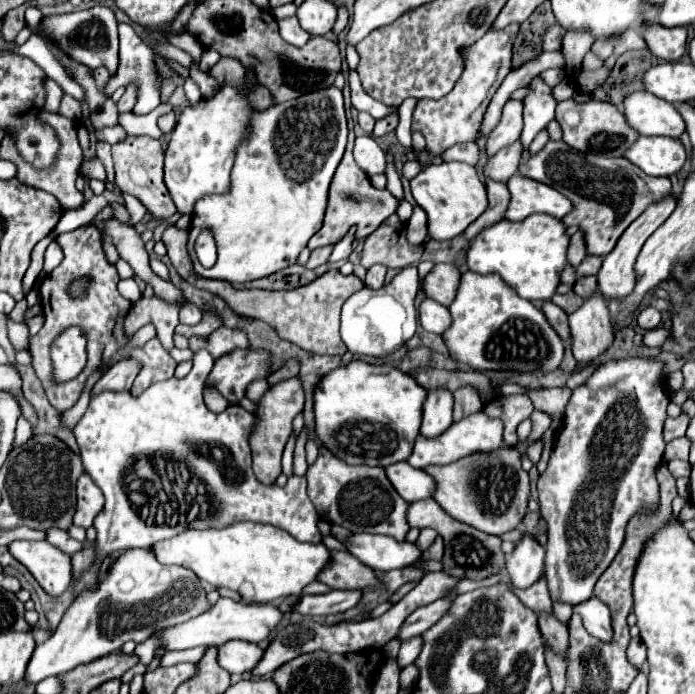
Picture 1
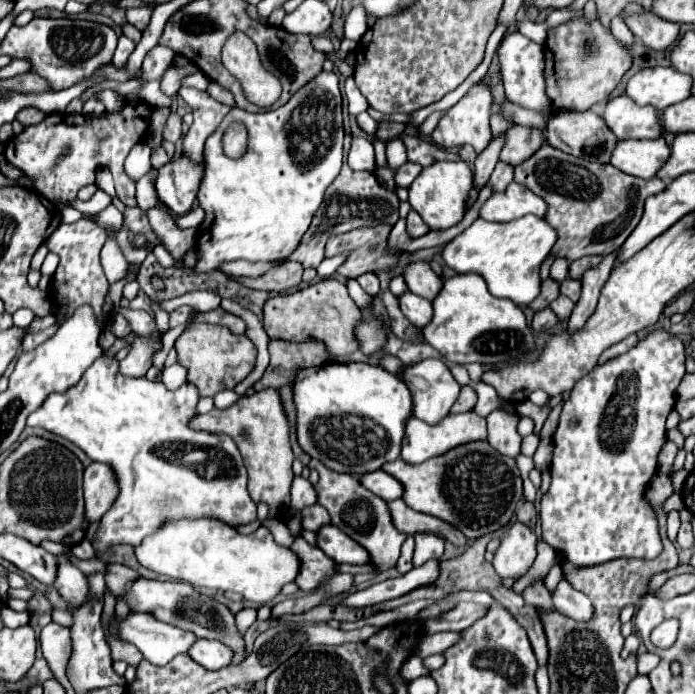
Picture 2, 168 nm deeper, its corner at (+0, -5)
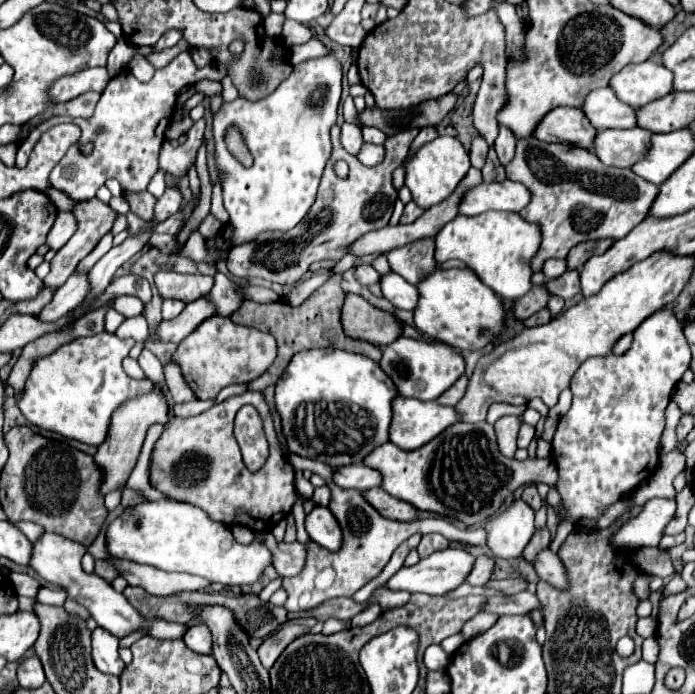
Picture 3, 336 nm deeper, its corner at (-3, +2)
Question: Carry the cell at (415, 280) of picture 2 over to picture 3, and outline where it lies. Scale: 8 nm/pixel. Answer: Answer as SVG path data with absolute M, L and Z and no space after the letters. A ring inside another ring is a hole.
M424 238L408 246L396 248L388 254L388 262L392 272L400 274L410 284L420 284L438 268L434 260L434 240Z

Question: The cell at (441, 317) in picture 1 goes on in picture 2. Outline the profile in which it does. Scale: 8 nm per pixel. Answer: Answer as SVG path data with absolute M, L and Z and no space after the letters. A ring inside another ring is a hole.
M405 291L399 299L399 309L403 311L403 315L417 327L423 327L431 321L433 317L433 307L427 299L419 297L419 295L413 295L411 291Z

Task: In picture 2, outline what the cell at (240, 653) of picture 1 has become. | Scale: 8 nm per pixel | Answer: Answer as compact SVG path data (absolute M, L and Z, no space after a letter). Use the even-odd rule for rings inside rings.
M197 639L189 649L189 657L197 661L199 665L203 665L205 669L221 669L229 665L233 651L227 645L223 645L221 641Z

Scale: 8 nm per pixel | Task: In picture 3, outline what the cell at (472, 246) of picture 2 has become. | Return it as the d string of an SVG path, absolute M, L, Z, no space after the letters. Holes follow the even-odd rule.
M488 212L478 216L460 216L440 230L436 236L436 262L442 264L450 258L462 260L472 268L486 286L498 296L518 300L532 290L530 260L542 242L540 226L524 220L516 212Z

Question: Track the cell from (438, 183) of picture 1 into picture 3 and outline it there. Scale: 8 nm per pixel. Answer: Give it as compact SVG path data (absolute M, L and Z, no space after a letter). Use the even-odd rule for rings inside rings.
M438 136L436 140L424 144L418 154L408 162L406 168L406 186L412 192L412 200L424 208L430 210L432 206L444 202L460 184L460 180L466 176L470 168L470 156L462 148L462 144L452 136Z

